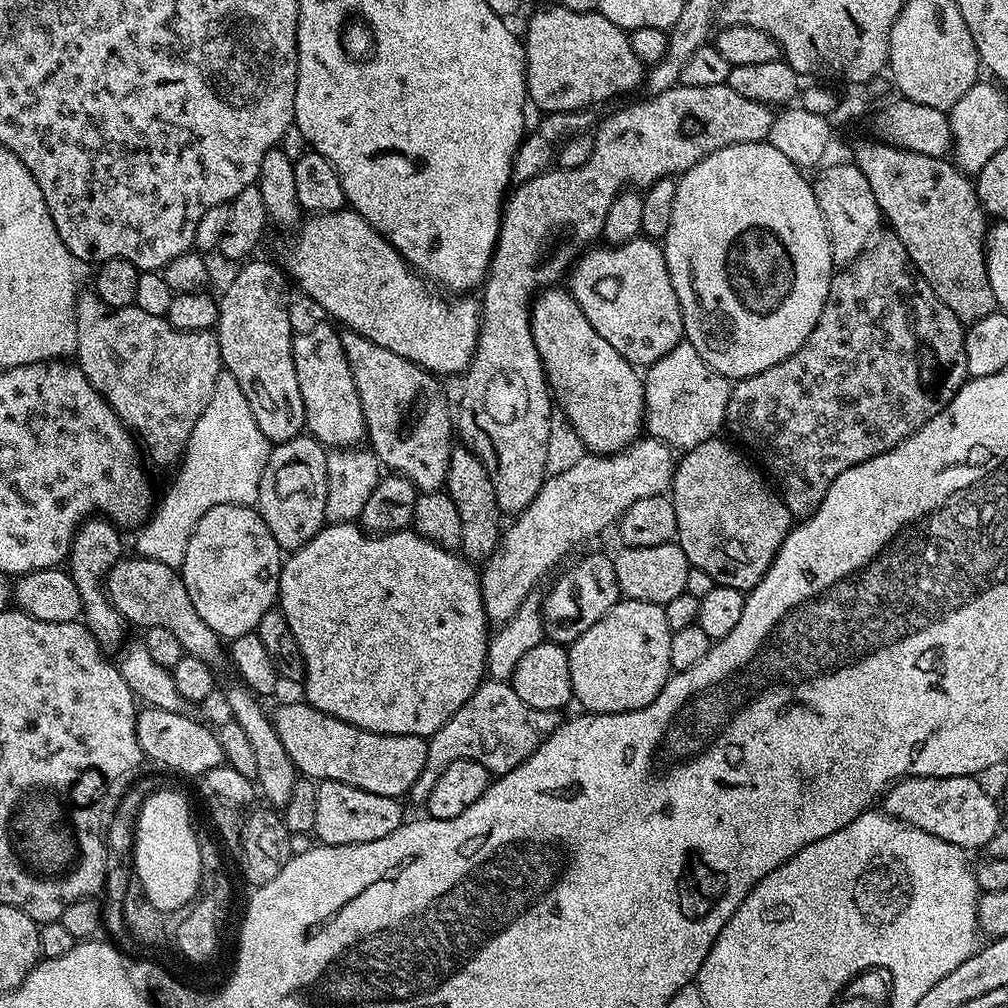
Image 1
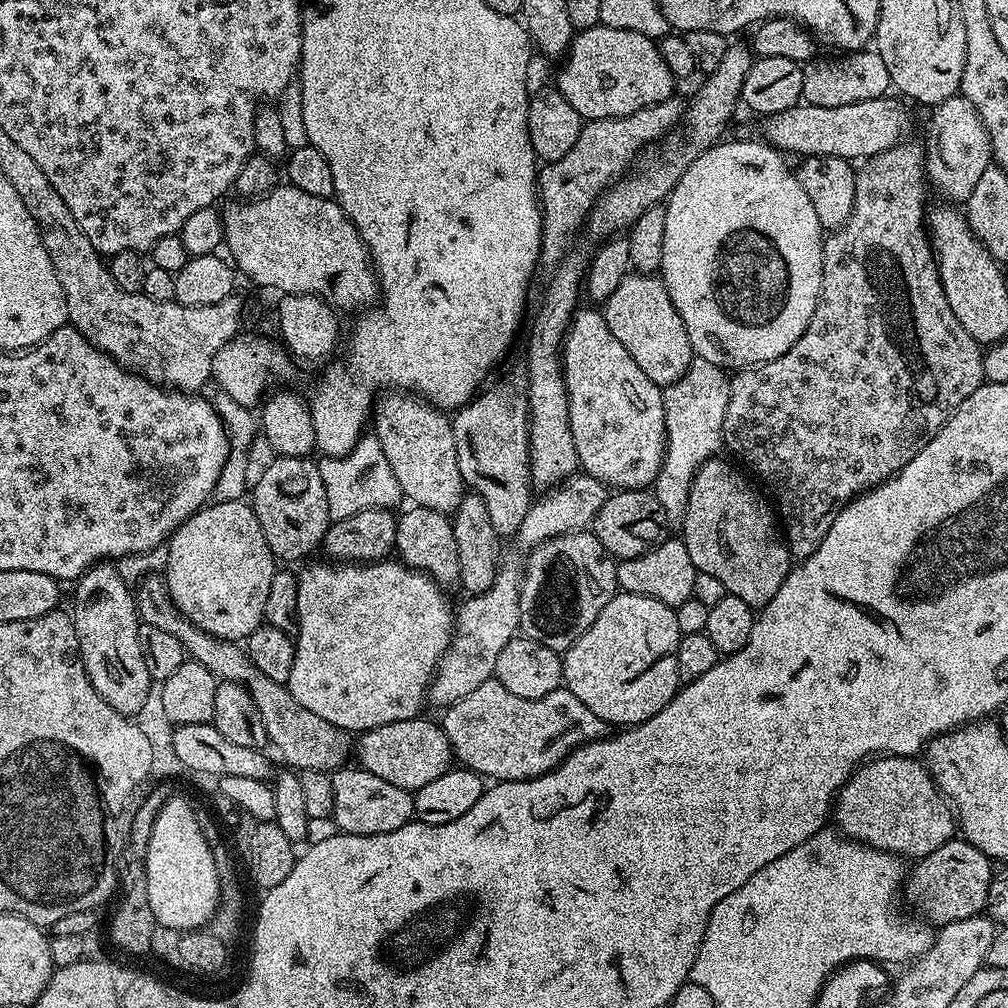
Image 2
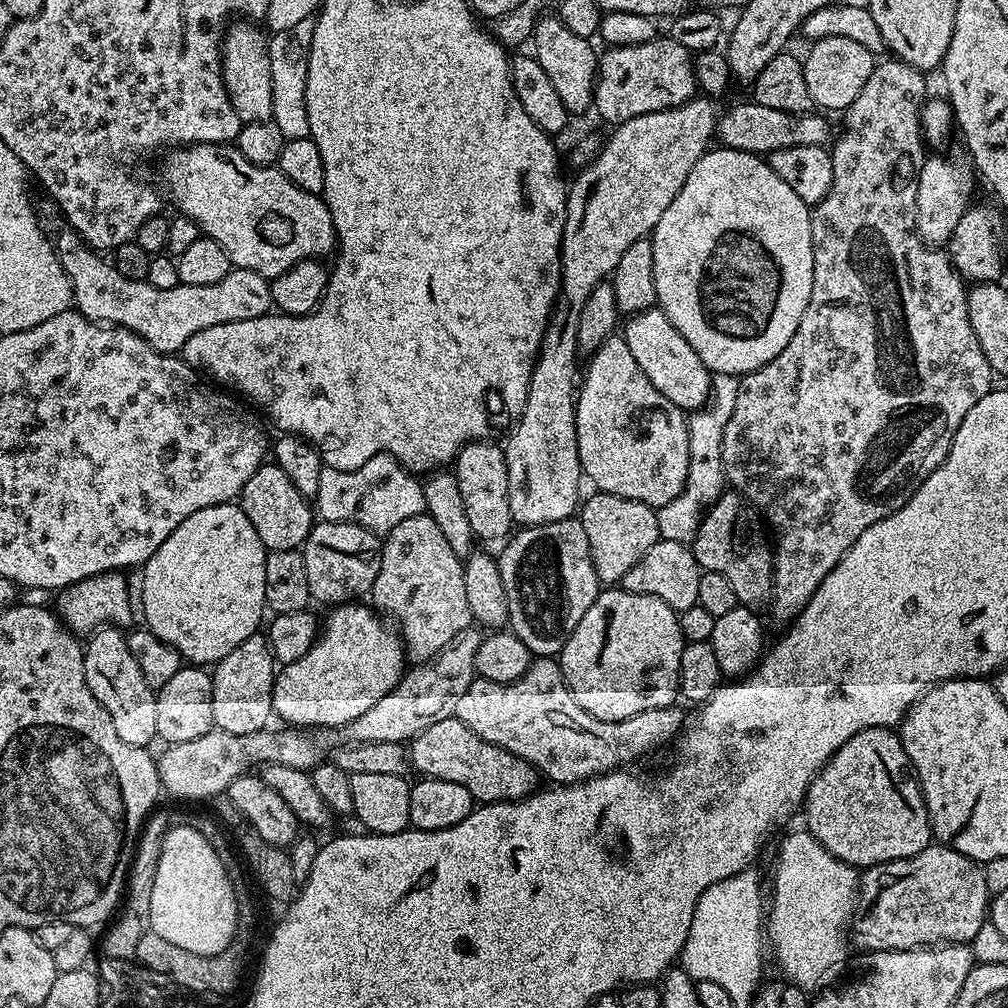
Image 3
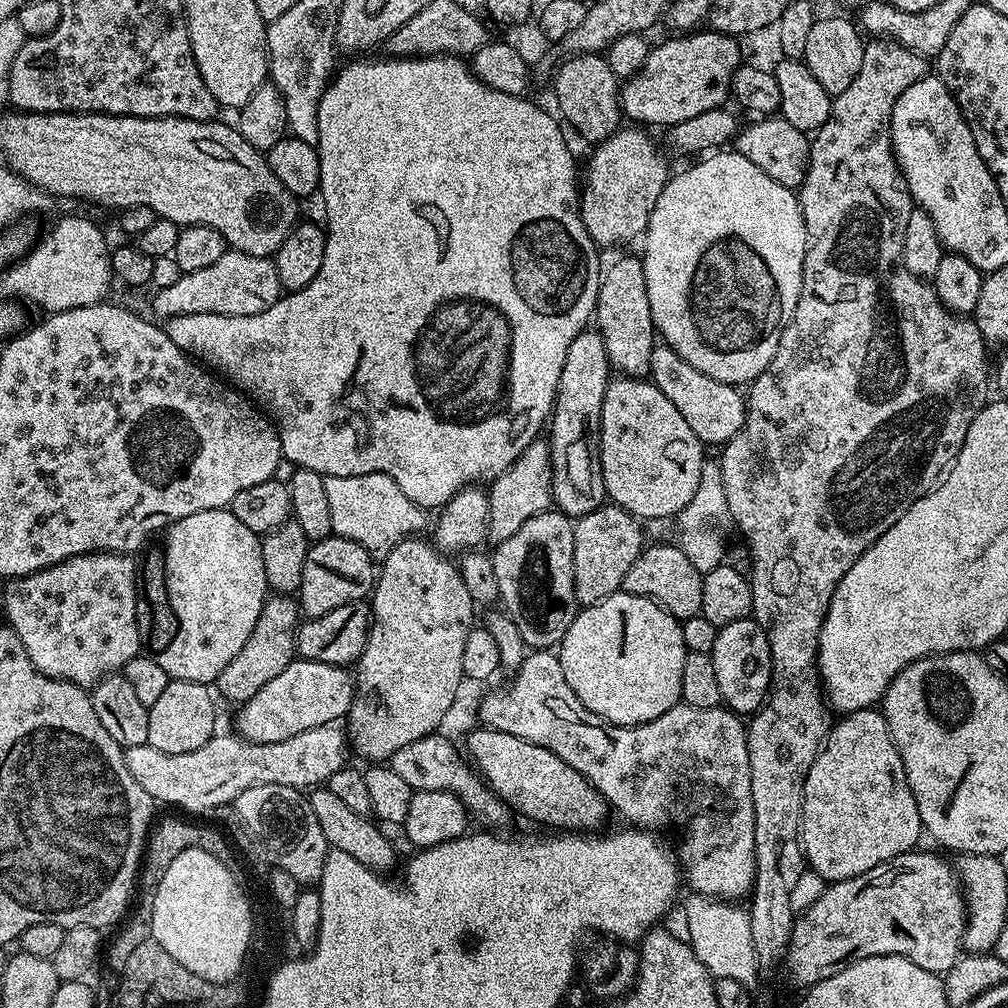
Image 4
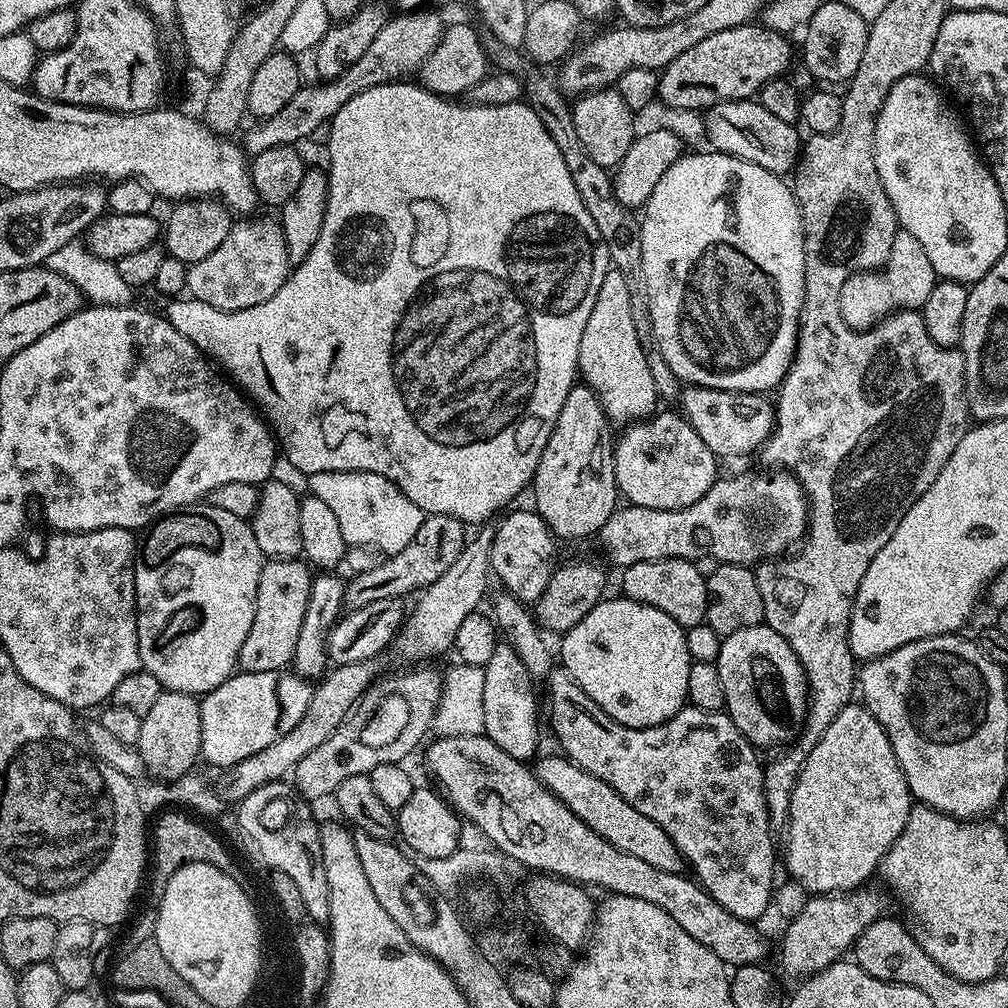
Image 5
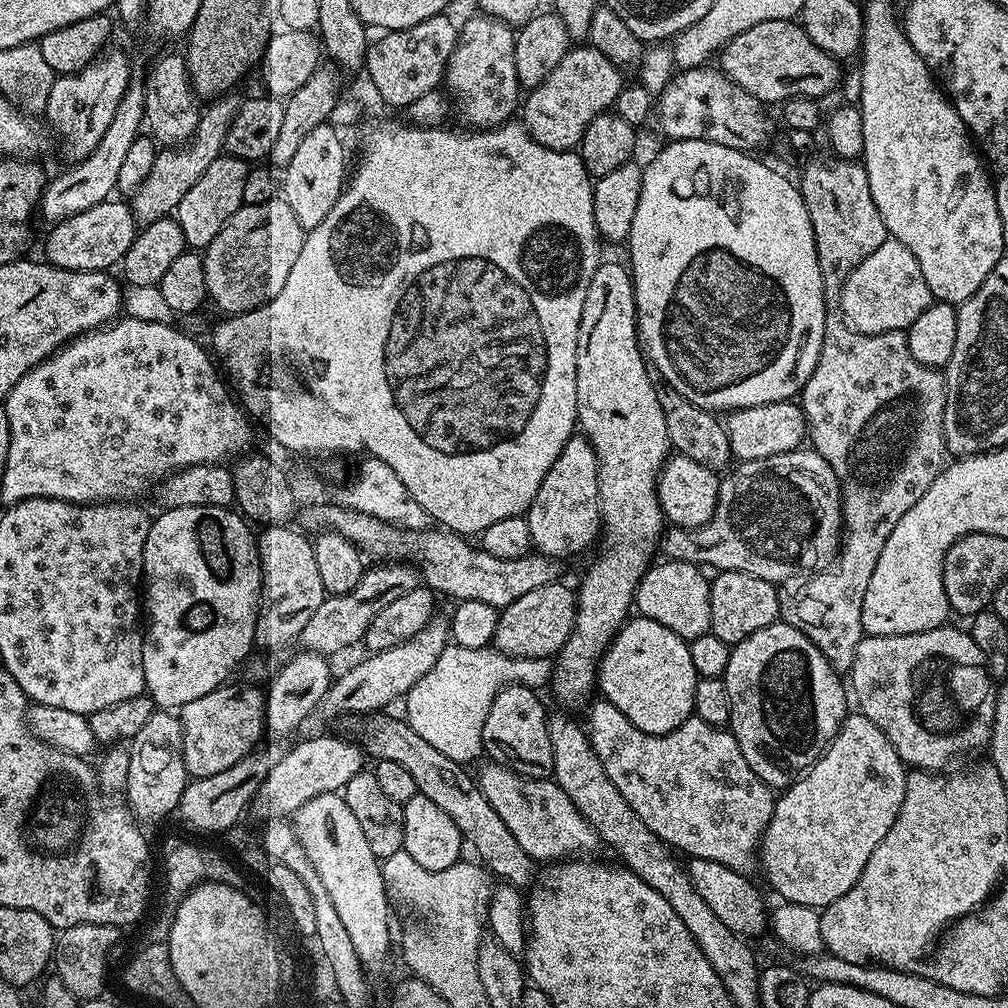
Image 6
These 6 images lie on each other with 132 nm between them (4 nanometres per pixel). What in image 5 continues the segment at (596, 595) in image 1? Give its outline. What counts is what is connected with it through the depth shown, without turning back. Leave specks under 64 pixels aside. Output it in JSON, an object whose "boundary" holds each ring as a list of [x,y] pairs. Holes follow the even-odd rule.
{"boundary":[[[531,507],[509,511],[501,524],[495,525],[496,533],[492,539],[490,562],[492,572],[504,583],[503,587],[522,603],[535,605],[546,590],[553,572],[558,567],[556,561],[557,537],[548,529],[548,524]]]}

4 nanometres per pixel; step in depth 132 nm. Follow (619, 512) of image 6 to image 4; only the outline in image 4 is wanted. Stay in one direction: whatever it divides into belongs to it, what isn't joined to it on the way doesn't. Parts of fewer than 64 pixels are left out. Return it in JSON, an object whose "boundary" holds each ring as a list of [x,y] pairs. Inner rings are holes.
{"boundary":[[[639,255],[624,256],[603,269],[594,313],[595,327],[606,342],[609,365],[617,373],[633,378],[649,375],[650,354],[654,347],[654,329],[650,314],[650,298],[646,298],[644,261]]]}

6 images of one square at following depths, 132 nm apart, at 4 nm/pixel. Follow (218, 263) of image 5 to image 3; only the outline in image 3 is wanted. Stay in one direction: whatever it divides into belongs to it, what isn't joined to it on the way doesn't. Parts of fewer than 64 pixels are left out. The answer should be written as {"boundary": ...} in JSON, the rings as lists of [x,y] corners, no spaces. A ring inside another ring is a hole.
{"boundary":[[[53,214],[49,220],[43,221],[42,227],[50,237],[52,247],[56,250],[56,257],[60,260],[60,265],[64,267],[64,273],[68,276],[72,284],[72,299],[75,311],[81,312],[86,319],[94,321],[96,324],[105,326],[115,326],[125,328],[131,332],[136,332],[154,350],[169,354],[179,353],[190,342],[198,330],[206,330],[206,326],[218,326],[222,322],[238,322],[246,318],[258,318],[269,315],[272,303],[272,285],[263,276],[259,276],[254,270],[249,268],[233,267],[231,272],[222,278],[222,282],[214,282],[210,286],[190,286],[189,284],[179,284],[173,286],[171,290],[158,290],[150,286],[147,280],[131,280],[122,274],[118,274],[115,263],[103,260],[99,251],[85,246],[78,233],[66,226],[63,216]]]}

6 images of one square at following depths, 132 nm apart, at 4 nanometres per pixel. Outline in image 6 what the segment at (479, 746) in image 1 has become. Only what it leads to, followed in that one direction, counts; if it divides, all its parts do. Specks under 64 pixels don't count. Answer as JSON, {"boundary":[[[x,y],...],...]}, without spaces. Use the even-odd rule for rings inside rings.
{"boundary":[[[603,698],[593,699],[587,712],[588,740],[602,762],[602,770],[610,774],[610,782],[618,786],[618,794],[630,802],[630,810],[634,810],[660,840],[673,849],[688,852],[689,857],[706,858],[736,872],[748,874],[752,867],[757,867],[760,837],[774,814],[777,797],[773,789],[750,770],[750,762],[742,755],[742,746],[738,746],[727,727],[715,728],[693,715],[682,722],[678,730],[659,736],[638,730],[622,710]]]}

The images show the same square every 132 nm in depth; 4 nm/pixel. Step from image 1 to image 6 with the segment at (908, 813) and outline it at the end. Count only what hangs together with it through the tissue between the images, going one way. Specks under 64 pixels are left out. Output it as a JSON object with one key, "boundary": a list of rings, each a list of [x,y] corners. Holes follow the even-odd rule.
{"boundary":[[[863,714],[845,716],[835,738],[828,743],[824,755],[816,759],[805,775],[793,780],[787,788],[779,793],[774,806],[774,814],[766,826],[764,835],[760,837],[758,858],[761,867],[764,866],[764,876],[768,879],[769,886],[780,895],[779,899],[789,904],[801,904],[823,910],[827,904],[834,902],[834,898],[842,898],[842,894],[846,894],[846,890],[850,890],[850,886],[854,886],[854,882],[858,882],[866,862],[870,862],[870,854],[874,854],[874,846],[878,846],[878,842],[882,842],[882,838],[886,838],[890,826],[894,826],[894,822],[898,818],[898,810],[902,806],[902,798],[906,794],[907,781],[906,766],[894,750],[890,738],[886,738],[886,734],[882,734],[882,730],[878,726],[874,726],[874,722],[870,722],[870,718],[866,718]]]}

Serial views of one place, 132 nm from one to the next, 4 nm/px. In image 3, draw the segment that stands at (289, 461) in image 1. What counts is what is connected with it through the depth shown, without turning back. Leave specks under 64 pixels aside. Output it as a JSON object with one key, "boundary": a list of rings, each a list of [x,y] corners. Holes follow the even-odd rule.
{"boundary":[[[265,462],[259,470],[250,474],[250,482],[242,486],[238,497],[240,509],[250,518],[250,526],[258,530],[258,538],[262,538],[269,552],[278,550],[297,550],[308,540],[314,523],[314,508],[309,497],[304,496],[286,478],[286,470],[282,470],[275,462]]]}

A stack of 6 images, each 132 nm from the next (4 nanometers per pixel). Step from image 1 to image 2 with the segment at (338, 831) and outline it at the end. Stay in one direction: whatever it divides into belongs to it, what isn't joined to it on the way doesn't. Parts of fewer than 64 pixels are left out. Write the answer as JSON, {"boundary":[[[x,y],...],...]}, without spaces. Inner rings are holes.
{"boundary":[[[359,766],[337,768],[331,773],[334,786],[334,810],[331,823],[336,823],[341,833],[349,836],[369,836],[370,834],[390,834],[402,826],[413,823],[413,793],[407,792],[402,786],[394,786],[394,782],[386,782],[386,778],[378,778],[378,774],[370,774]]]}

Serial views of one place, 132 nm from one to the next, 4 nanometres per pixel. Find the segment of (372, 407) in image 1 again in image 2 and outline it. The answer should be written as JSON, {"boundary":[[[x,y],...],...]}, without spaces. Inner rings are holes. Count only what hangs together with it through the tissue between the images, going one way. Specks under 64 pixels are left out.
{"boundary":[[[392,390],[384,395],[375,401],[370,424],[376,427],[373,428],[374,434],[378,442],[382,442],[382,450],[386,450],[386,460],[394,470],[394,478],[398,478],[401,493],[407,499],[409,496],[415,507],[455,513],[464,497],[466,485],[458,470],[451,419],[423,396],[407,390]]]}

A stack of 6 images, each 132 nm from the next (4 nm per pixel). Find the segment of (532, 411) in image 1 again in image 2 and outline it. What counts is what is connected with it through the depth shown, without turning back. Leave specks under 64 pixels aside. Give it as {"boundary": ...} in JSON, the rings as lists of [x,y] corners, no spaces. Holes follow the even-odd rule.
{"boundary":[[[663,100],[625,116],[583,121],[578,142],[574,142],[573,148],[562,158],[547,161],[539,169],[541,265],[555,266],[569,255],[568,243],[572,235],[579,228],[581,231],[599,196],[633,167],[634,161],[653,143],[651,140],[655,136],[663,137],[671,129],[668,128],[671,124],[672,127],[679,125],[685,105],[679,104],[678,100]],[[512,372],[505,380],[491,384],[464,407],[455,409],[451,422],[458,470],[465,485],[486,502],[490,526],[501,538],[512,538],[534,499],[532,471],[528,468],[528,373]]]}

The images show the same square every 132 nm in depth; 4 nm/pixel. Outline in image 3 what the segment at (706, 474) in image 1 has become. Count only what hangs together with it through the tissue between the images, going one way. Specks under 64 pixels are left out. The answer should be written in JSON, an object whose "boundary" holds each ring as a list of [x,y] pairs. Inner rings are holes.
{"boundary":[[[735,490],[723,491],[701,518],[690,547],[703,571],[722,574],[729,580],[739,607],[760,614],[771,605],[774,548],[765,521],[746,497]]]}

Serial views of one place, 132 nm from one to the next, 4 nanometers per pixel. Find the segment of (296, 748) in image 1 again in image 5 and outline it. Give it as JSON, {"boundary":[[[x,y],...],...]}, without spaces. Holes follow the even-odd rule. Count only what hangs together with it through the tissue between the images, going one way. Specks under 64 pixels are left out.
{"boundary":[[[542,756],[534,764],[534,771],[542,786],[550,789],[566,807],[574,810],[574,814],[578,814],[578,818],[582,818],[582,822],[586,822],[586,826],[594,830],[594,834],[606,838],[606,842],[618,846],[618,850],[626,850],[626,854],[642,858],[642,862],[654,866],[654,870],[666,870],[670,874],[685,871],[684,855],[678,850],[678,846],[674,846],[670,834],[666,834],[666,830],[658,826],[658,822],[650,822],[650,818],[634,810],[634,806],[630,806],[630,802],[626,802],[622,794],[618,794],[618,790],[602,782],[602,778],[582,770],[567,756]]]}

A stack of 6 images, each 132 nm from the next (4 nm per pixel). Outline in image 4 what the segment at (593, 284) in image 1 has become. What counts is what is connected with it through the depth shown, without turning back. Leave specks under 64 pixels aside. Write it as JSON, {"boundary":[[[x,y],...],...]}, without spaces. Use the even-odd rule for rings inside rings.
{"boundary":[[[667,346],[653,347],[648,370],[652,383],[658,386],[658,390],[662,390],[662,394],[666,394],[666,398],[670,398],[670,402],[674,402],[678,414],[682,414],[682,418],[686,418],[690,430],[694,430],[694,434],[705,445],[723,446],[727,444],[730,438],[734,438],[734,434],[738,434],[738,430],[742,430],[748,410],[745,397],[741,393],[739,396],[736,393],[739,391],[733,385],[718,382],[714,378],[702,374],[702,370],[694,370],[694,366],[682,362],[682,358],[678,358],[678,354],[674,354],[674,350]]]}

